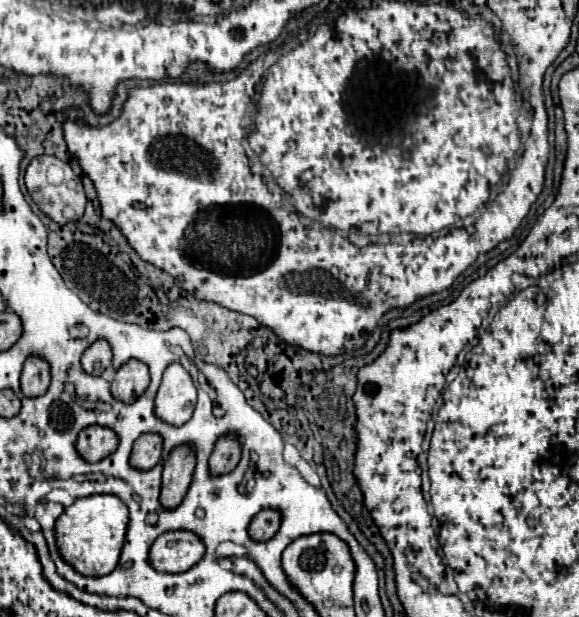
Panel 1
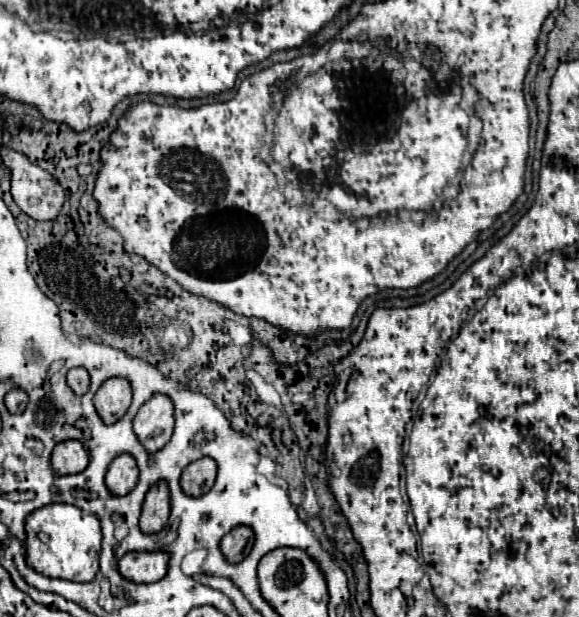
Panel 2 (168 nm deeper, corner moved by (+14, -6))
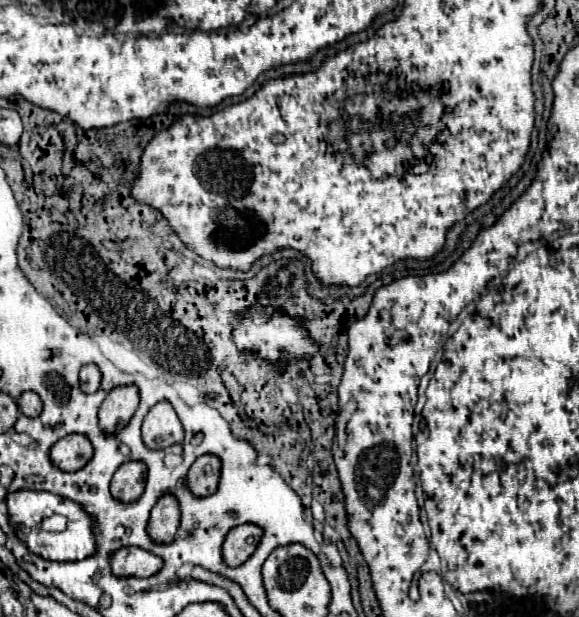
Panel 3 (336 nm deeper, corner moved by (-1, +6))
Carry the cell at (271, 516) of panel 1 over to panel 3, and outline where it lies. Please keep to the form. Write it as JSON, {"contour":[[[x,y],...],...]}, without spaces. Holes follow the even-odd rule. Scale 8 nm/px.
{"contour":[[[242,524],[234,526],[222,544],[222,560],[226,566],[236,568],[244,564],[256,550],[258,542],[262,538],[262,530],[254,524]]]}

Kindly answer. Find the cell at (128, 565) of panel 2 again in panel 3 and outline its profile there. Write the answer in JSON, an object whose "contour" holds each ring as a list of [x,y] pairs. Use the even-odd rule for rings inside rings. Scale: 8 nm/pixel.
{"contour":[[[128,546],[120,548],[110,556],[110,568],[112,574],[118,578],[148,578],[160,570],[162,562],[154,554],[148,554],[146,550]]]}

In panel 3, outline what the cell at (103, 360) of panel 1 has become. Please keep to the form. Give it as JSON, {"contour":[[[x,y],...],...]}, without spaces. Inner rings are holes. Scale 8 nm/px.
{"contour":[[[88,364],[80,370],[80,390],[86,392],[86,394],[92,394],[100,388],[100,370],[94,366],[94,364]]]}

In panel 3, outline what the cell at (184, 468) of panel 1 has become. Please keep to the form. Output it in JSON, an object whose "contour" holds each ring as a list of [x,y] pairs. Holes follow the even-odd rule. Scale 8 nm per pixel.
{"contour":[[[162,496],[150,512],[148,520],[148,536],[154,542],[170,544],[176,538],[180,524],[180,506],[174,496]]]}

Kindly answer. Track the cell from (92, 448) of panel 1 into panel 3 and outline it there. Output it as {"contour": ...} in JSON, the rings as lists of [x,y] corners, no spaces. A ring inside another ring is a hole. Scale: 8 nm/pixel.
{"contour":[[[68,434],[50,448],[52,464],[64,472],[80,470],[92,458],[92,454],[92,444],[82,434]]]}

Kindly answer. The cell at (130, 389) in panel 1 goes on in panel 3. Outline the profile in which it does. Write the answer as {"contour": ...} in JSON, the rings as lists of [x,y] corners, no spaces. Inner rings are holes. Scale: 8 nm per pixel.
{"contour":[[[118,386],[110,390],[106,400],[98,410],[98,424],[106,436],[120,432],[132,418],[138,408],[138,390],[136,386]]]}

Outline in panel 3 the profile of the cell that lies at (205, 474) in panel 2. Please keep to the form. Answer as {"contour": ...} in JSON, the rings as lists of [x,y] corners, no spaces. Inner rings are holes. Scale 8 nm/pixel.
{"contour":[[[206,454],[206,456],[200,456],[190,466],[186,476],[186,486],[194,496],[204,498],[216,492],[218,478],[220,478],[220,460],[212,454]]]}

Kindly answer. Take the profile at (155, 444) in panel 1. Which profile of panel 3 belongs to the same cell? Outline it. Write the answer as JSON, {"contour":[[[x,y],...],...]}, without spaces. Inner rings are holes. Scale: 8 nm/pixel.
{"contour":[[[126,462],[112,476],[110,492],[120,502],[136,502],[144,492],[146,466],[142,462]]]}

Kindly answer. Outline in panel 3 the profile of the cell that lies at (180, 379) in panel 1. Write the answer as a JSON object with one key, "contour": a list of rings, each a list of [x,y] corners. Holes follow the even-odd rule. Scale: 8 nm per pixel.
{"contour":[[[158,402],[150,408],[142,424],[142,440],[150,450],[164,450],[184,440],[184,428],[170,402]]]}

